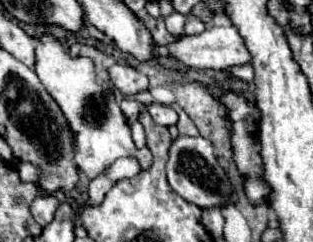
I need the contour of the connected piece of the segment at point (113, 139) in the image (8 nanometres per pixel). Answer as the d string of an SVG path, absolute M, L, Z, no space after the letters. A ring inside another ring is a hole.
M45 34L37 40L35 54L37 54L35 72L41 80L41 84L57 100L57 104L65 112L65 118L69 120L69 126L77 134L75 160L81 171L92 180L99 174L103 174L103 170L107 166L111 166L122 156L137 156L141 162L141 168L149 168L149 164L151 164L149 148L143 148L143 150L135 148L133 138L131 138L131 128L129 128L119 104L115 102L113 94L105 92L103 86L97 84L97 80L95 80L93 60L69 56L65 52L65 46L49 34Z

